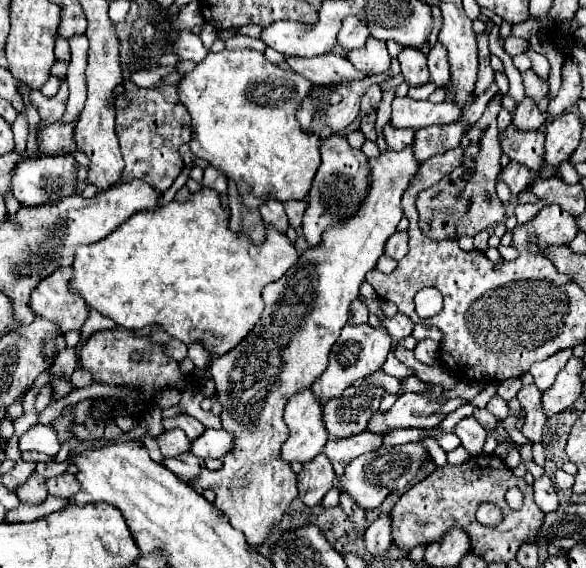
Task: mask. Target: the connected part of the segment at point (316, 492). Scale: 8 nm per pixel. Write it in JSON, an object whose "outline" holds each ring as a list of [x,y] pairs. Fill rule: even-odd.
{"outline":[[[325,454],[315,456],[315,460],[305,462],[299,474],[299,498],[309,508],[317,506],[323,496],[335,486],[335,472]]]}

